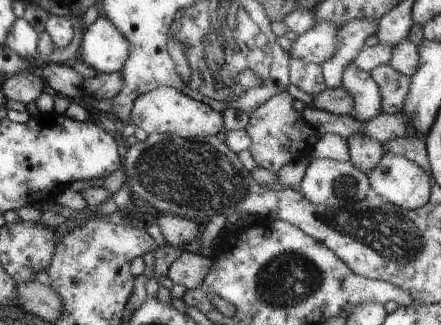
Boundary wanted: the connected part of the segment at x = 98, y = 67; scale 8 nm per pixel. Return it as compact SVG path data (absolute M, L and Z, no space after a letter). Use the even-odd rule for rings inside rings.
M100 16L83 31L79 52L80 60L98 73L121 72L129 57L129 41L109 19Z

